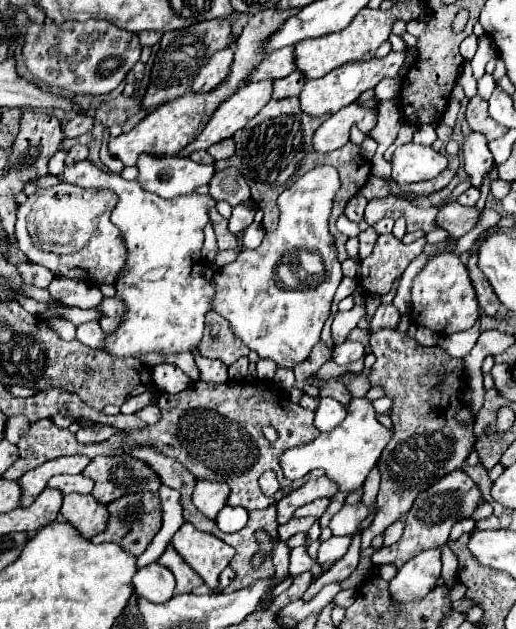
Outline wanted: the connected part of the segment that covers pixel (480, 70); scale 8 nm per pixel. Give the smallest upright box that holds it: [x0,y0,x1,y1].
[472,36,496,80]

